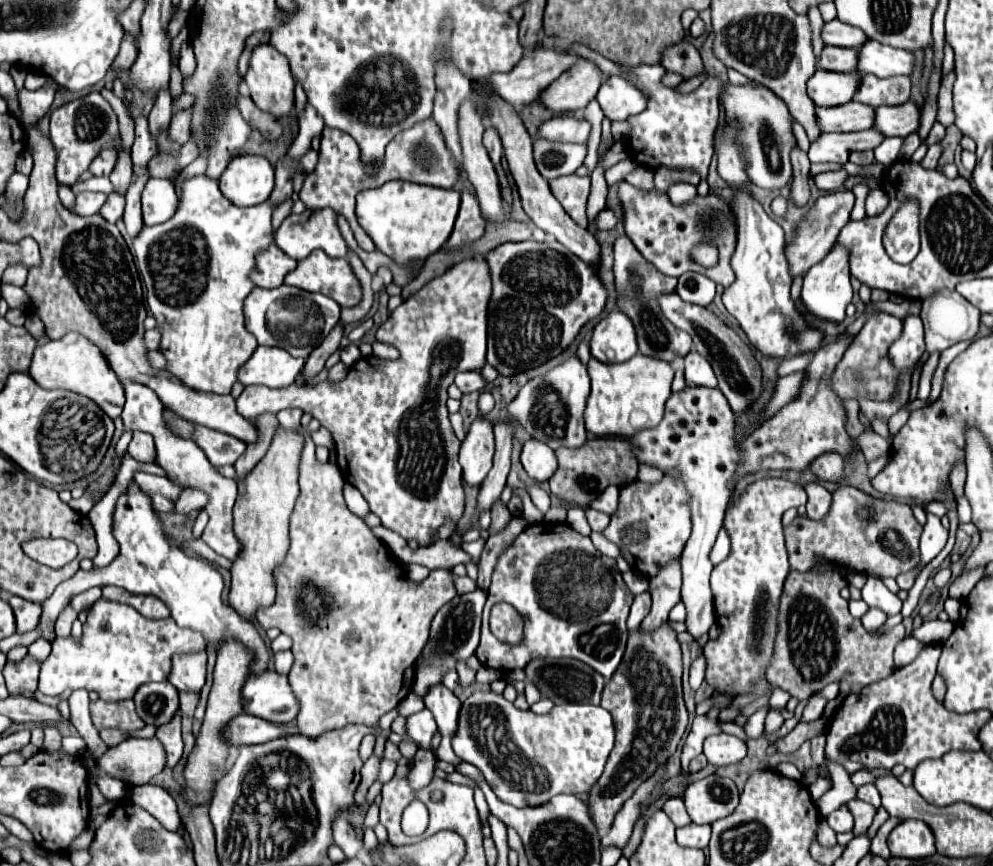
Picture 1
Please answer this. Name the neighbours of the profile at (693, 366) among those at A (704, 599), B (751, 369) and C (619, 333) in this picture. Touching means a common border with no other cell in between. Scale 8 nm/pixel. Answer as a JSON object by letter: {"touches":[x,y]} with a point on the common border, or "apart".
{"A":{"touches":[702,386]},"B":{"touches":[709,363]},"C":"apart"}

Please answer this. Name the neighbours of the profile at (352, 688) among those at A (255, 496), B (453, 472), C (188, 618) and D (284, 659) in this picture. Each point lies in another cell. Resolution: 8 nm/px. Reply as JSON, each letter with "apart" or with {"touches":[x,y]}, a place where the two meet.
{"A":{"touches":[288,530]},"B":{"touches":[340,470]},"C":{"touches":[258,627]},"D":{"touches":[293,661]}}

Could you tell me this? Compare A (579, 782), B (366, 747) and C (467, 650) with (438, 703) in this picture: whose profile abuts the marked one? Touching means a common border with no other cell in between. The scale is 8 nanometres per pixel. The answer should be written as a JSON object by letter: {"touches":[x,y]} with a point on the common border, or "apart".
{"A":{"touches":[454,733]},"B":"apart","C":{"touches":[431,687]}}

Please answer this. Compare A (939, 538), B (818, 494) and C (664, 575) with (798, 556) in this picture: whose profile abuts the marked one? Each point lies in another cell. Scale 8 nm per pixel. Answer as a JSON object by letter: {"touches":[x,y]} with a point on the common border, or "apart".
{"A":{"touches":[918,546]},"B":{"touches":[825,516]},"C":"apart"}

